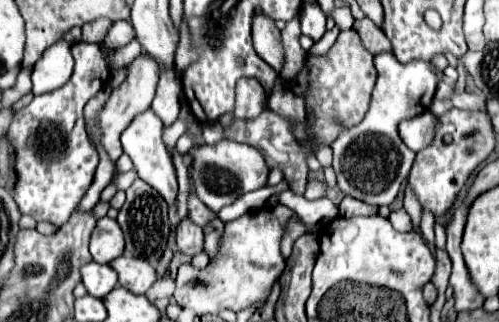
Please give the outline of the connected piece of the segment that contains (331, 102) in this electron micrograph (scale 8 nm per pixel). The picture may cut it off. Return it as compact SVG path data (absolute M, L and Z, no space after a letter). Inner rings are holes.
M353 29L341 31L335 45L327 55L307 57L307 67L295 77L297 89L295 95L307 95L307 119L315 117L315 135L321 143L331 145L333 137L337 137L337 129L341 125L357 125L367 109L371 99L371 89L375 85L375 67L373 55L363 49L357 33Z

